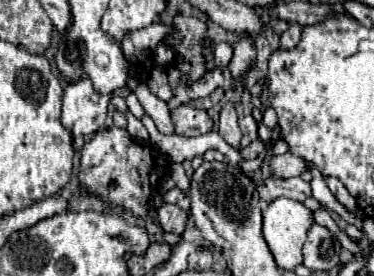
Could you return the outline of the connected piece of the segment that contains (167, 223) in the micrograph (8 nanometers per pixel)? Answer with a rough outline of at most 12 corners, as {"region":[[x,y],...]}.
{"region":[[164,204],[158,220],[164,232],[182,234],[188,214],[176,204]]}

